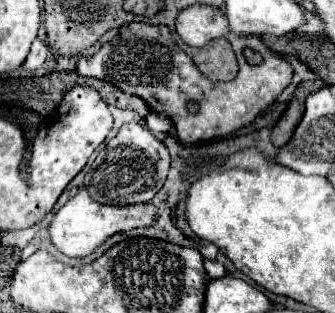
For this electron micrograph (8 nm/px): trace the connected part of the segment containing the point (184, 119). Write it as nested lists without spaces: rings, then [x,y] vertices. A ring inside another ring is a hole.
[[[133,22],[123,26],[119,36],[107,42],[97,54],[81,58],[77,62],[77,72],[81,76],[95,76],[107,80],[119,90],[143,98],[153,112],[165,114],[173,120],[181,144],[195,144],[201,140],[225,138],[227,134],[251,124],[291,84],[293,78],[291,64],[285,62],[285,58],[271,52],[261,42],[261,38],[251,36],[251,40],[239,40],[237,36],[231,36],[231,46],[233,52],[237,54],[239,74],[231,82],[215,84],[209,82],[205,76],[201,76],[195,64],[191,64],[191,58],[177,48],[167,26]],[[243,48],[259,50],[259,54],[263,56],[263,64],[249,66],[243,58]],[[189,100],[199,102],[201,108],[197,114],[189,114],[185,110],[185,104]]]

